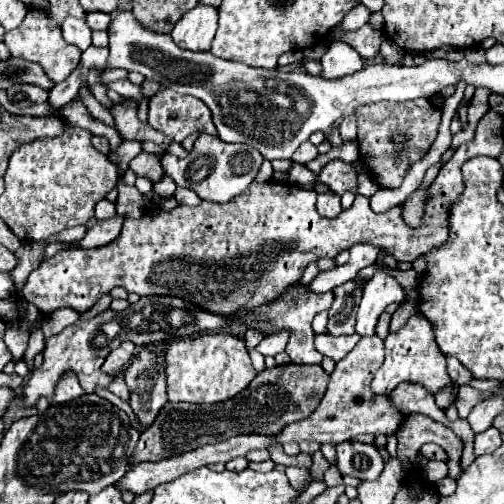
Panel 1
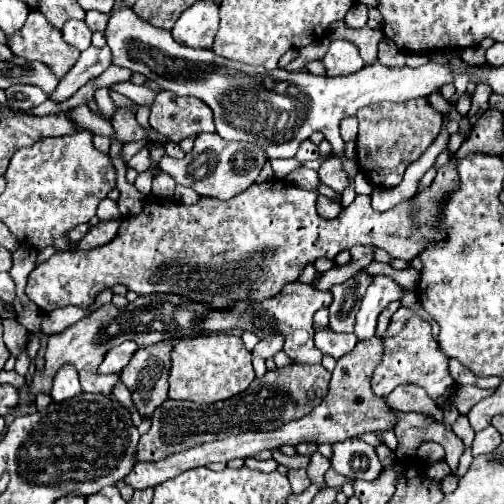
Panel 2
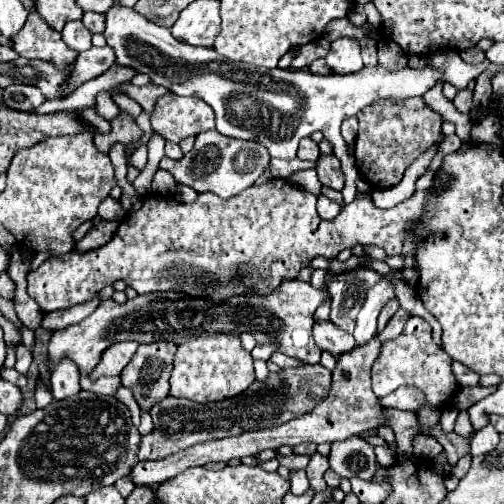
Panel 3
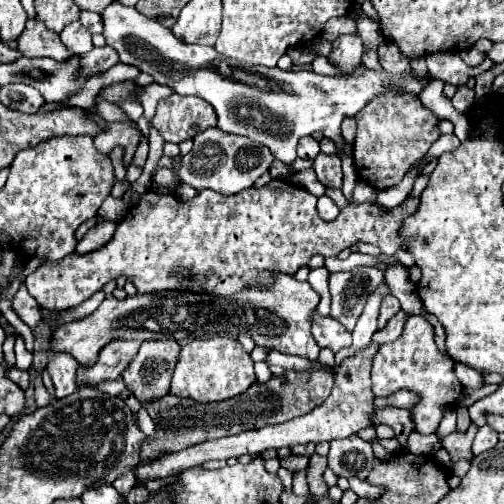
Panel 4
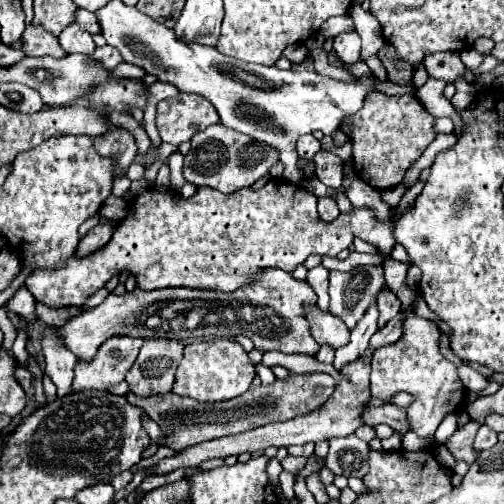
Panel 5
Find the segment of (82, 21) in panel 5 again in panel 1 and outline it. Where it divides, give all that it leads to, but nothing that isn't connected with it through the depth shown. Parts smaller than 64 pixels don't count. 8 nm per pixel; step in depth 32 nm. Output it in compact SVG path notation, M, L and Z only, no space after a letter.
M88 12L86 14L86 22L92 30L106 30L110 24L110 14L102 14L102 12Z

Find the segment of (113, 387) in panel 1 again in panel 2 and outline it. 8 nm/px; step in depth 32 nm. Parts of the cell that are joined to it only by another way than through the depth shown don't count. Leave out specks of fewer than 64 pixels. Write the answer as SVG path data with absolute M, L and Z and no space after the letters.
M119 380L116 386L114 386L112 393L123 405L129 409L131 417L133 417L133 413L135 413L135 407L131 399L131 392L127 388L123 388L123 386L125 386L124 383Z

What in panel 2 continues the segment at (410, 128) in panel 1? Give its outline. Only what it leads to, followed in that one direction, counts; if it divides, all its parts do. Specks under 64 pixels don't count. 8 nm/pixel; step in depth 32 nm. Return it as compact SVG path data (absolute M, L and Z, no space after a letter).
M424 98L366 106L356 114L356 118L360 122L356 138L358 168L368 180L372 180L376 188L398 186L406 166L420 158L420 154L436 140L442 128L442 116Z

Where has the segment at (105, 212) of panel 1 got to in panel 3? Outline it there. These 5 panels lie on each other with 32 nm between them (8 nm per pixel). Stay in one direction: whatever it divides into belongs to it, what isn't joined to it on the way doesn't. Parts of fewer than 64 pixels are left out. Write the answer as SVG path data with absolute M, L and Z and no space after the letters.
M108 196L108 198L100 204L100 208L98 208L98 216L100 216L102 220L122 220L122 218L126 216L126 212L124 212L120 200L114 200L114 198Z

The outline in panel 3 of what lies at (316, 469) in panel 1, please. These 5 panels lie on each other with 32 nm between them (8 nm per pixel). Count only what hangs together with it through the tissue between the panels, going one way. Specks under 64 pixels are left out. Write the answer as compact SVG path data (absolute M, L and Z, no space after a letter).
M318 452L310 457L310 461L306 468L306 474L310 487L314 489L316 493L327 489L327 484L324 480L324 473L329 467L328 458L318 454Z

